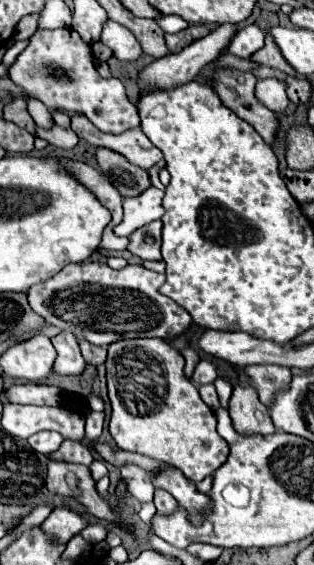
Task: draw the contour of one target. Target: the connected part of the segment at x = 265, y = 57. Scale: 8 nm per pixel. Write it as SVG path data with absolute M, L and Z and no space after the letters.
M265 38L265 46L261 50L257 50L253 56L251 56L253 62L257 64L263 64L263 66L269 66L269 68L277 68L285 74L291 74L291 76L297 76L297 72L283 60L279 48L275 48L275 42L271 38Z

